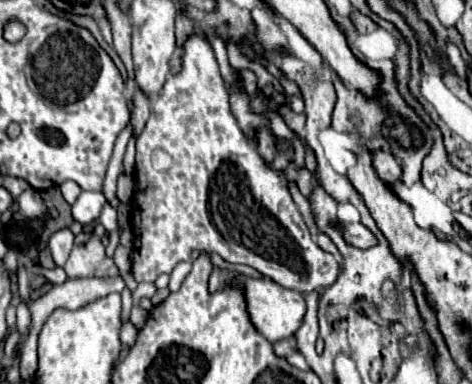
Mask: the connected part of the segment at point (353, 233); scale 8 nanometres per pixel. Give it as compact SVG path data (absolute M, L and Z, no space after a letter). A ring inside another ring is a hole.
M335 221L337 227L341 227L343 231L343 239L353 245L353 247L359 247L359 249L367 249L367 247L373 247L377 243L377 239L373 237L373 233L363 227L361 223L343 223L343 221Z

